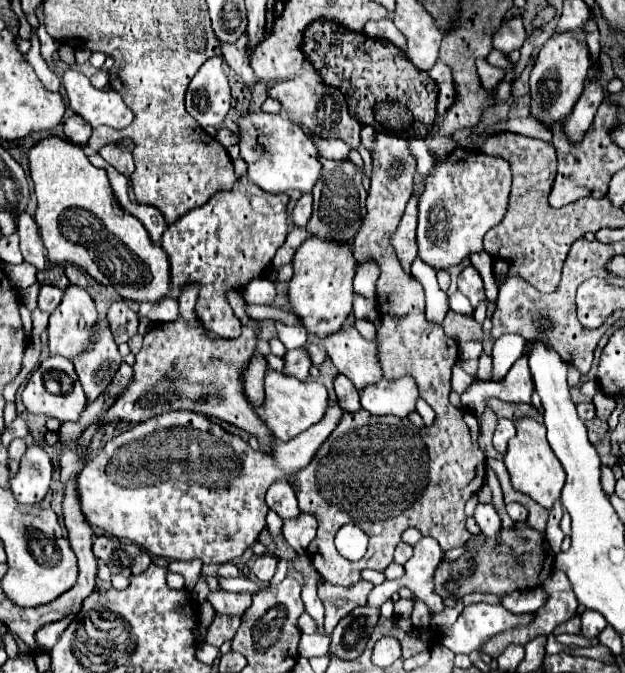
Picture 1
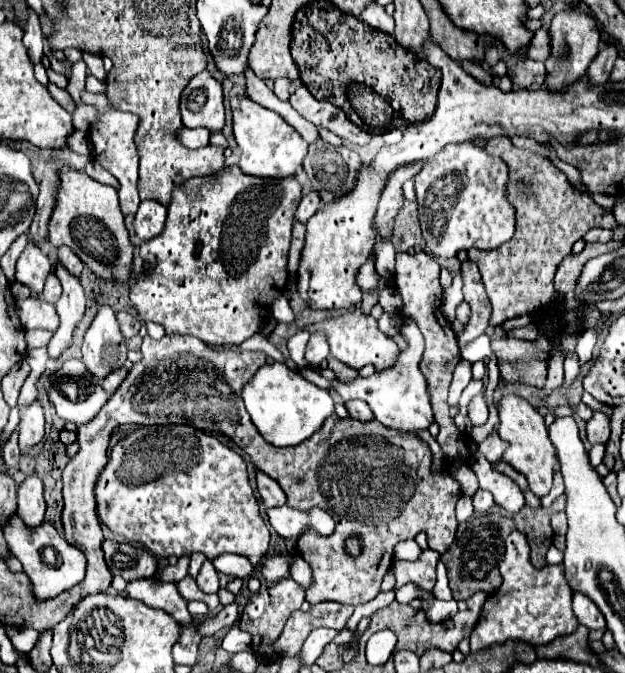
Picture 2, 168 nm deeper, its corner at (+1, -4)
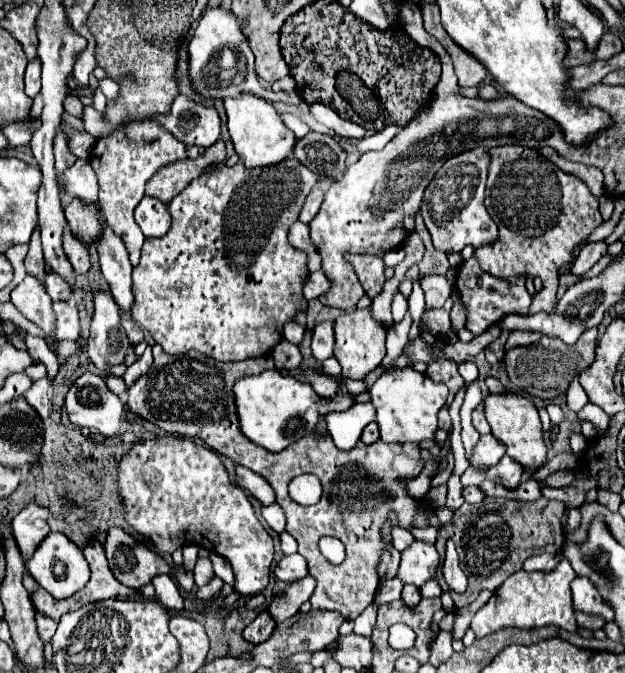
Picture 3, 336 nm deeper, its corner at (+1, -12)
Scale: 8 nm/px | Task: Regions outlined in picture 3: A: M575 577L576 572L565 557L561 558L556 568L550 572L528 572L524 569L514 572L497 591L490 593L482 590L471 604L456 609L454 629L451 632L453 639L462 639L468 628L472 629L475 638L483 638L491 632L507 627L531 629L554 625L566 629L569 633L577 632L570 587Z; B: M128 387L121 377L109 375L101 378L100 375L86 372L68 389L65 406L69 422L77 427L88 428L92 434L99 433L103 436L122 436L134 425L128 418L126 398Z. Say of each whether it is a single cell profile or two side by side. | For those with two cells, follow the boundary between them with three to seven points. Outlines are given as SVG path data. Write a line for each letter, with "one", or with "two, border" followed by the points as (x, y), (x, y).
A: two, border (492, 593), (471, 618), (470, 627)
B: two, border (105, 378), (106, 386), (123, 398)

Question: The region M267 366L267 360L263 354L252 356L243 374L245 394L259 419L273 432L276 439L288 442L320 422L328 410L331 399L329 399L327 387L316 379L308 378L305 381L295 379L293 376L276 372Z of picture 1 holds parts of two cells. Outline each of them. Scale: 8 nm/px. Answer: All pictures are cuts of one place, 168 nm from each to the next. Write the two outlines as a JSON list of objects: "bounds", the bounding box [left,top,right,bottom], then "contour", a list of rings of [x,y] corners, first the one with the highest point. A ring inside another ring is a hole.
[{"bounds":[243,354,267,407],"contour":[[[256,354],[249,361],[248,368],[244,370],[243,382],[245,394],[253,407],[262,407],[265,401],[264,376],[267,366],[265,356],[263,354]]]},{"bounds":[254,367,331,442],"contour":[[[268,367],[264,376],[264,393],[265,401],[262,407],[254,407],[255,412],[276,439],[282,442],[295,439],[295,436],[320,422],[328,410],[328,403],[331,402],[327,387],[316,379],[299,380]]]}]

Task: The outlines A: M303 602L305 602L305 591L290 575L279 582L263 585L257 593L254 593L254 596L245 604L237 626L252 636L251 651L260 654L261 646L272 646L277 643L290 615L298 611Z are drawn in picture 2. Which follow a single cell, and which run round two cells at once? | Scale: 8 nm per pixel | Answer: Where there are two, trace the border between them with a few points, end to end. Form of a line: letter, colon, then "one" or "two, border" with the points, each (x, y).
A: one

